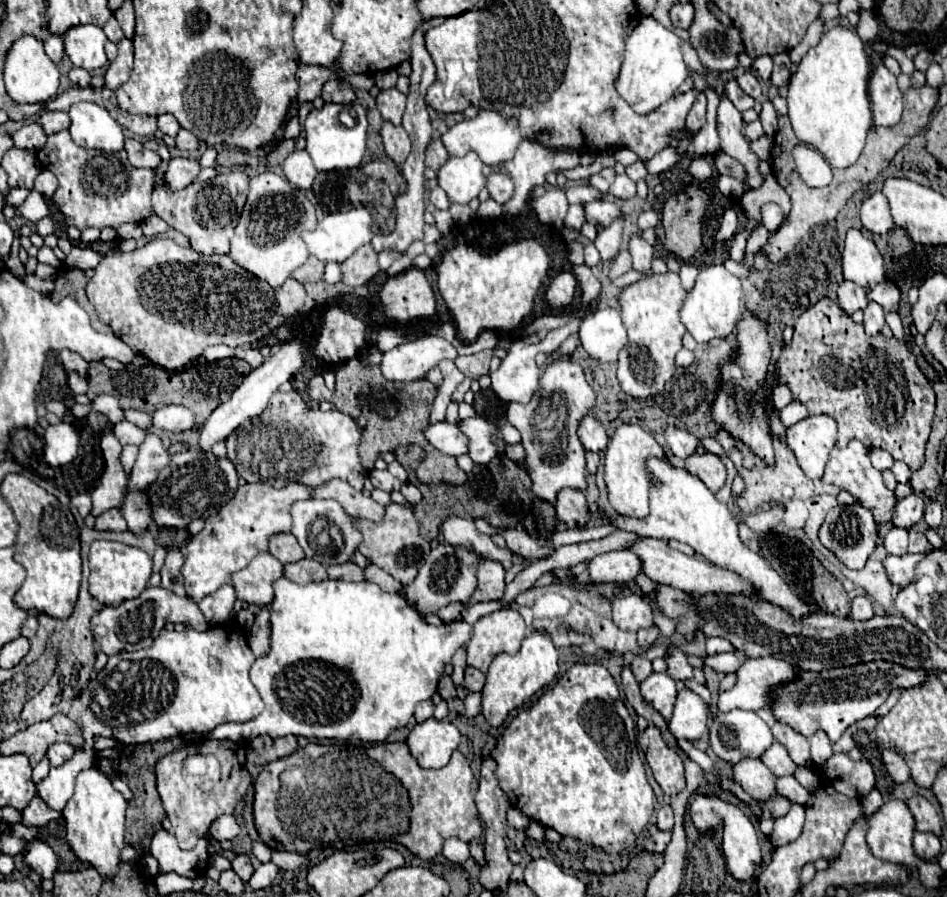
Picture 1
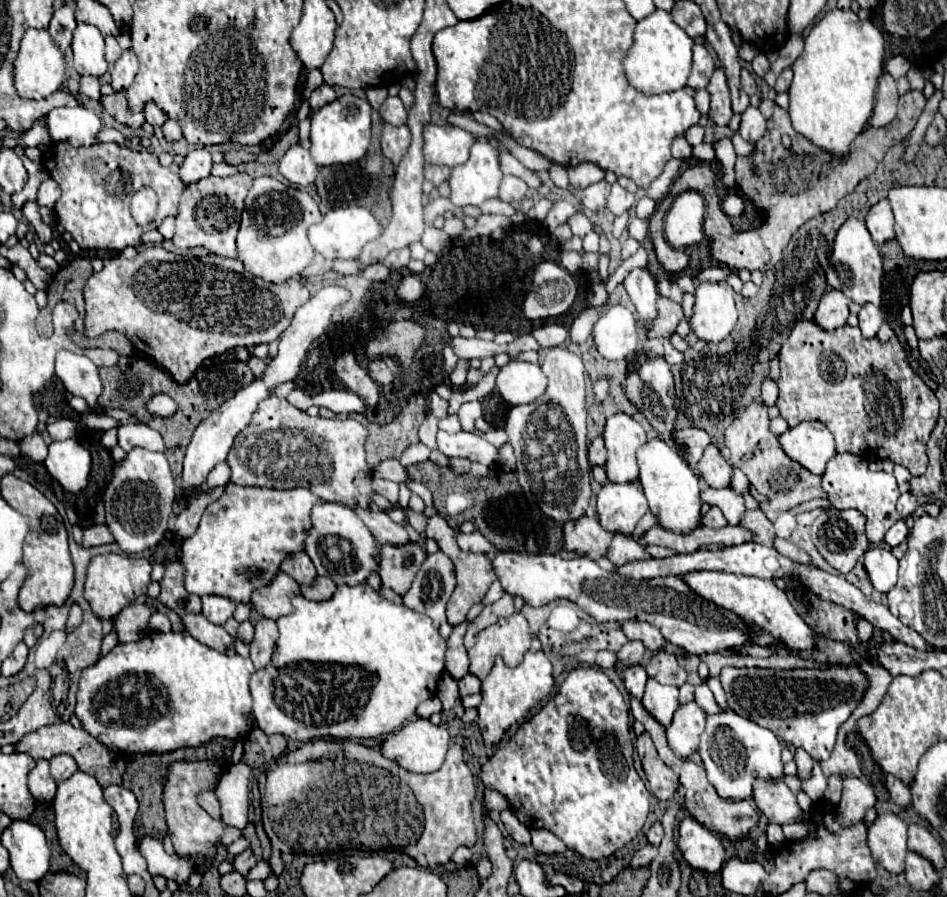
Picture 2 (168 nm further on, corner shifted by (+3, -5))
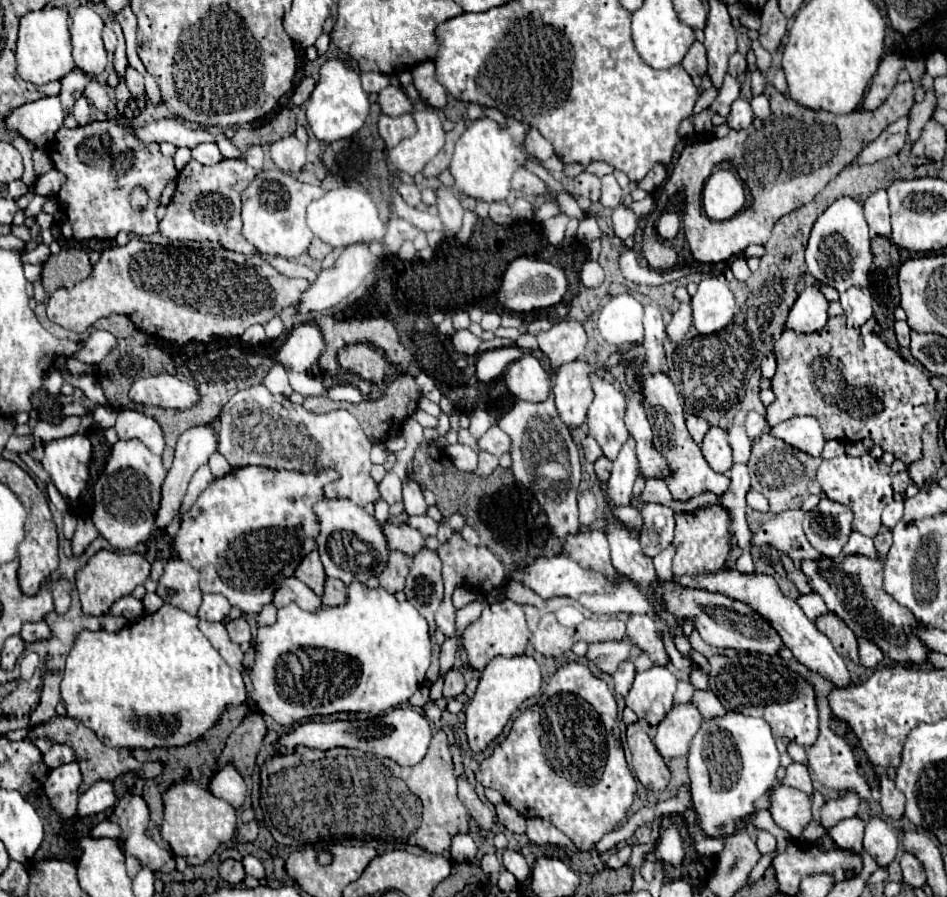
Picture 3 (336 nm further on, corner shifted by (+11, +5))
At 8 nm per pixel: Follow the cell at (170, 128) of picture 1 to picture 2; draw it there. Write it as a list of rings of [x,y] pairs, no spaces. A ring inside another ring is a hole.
[[[148,101],[146,105],[144,105],[144,117],[146,117],[146,121],[150,123],[150,125],[162,125],[164,121],[166,121],[166,115],[156,107],[156,103],[154,101]]]

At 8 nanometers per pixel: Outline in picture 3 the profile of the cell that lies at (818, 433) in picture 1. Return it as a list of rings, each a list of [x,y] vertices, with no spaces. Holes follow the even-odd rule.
[[[792,417],[770,429],[770,435],[786,441],[788,445],[812,455],[820,457],[826,445],[826,437],[820,429],[816,417]]]

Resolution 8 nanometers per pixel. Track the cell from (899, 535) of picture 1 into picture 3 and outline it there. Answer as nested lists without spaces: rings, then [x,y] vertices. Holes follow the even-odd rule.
[[[892,501],[886,509],[884,509],[884,513],[882,513],[882,525],[884,527],[888,527],[888,529],[892,529],[900,519],[902,519],[902,501]]]

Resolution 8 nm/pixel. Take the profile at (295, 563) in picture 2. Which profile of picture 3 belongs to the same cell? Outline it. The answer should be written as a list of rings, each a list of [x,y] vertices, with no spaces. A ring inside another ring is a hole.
[[[316,551],[308,553],[308,557],[304,557],[304,561],[300,561],[300,565],[296,567],[296,573],[294,573],[296,579],[300,579],[302,583],[306,583],[316,595],[322,593],[322,587],[324,587],[324,569],[322,569],[322,563],[320,563],[320,557]]]

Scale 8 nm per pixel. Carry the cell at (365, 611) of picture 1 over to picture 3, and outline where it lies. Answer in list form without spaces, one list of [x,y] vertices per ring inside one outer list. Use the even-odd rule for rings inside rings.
[[[352,581],[348,585],[348,601],[344,605],[320,607],[318,611],[304,611],[296,603],[290,603],[290,605],[278,609],[276,625],[258,629],[254,647],[256,647],[256,661],[254,661],[254,667],[250,671],[250,679],[252,679],[252,687],[254,687],[250,707],[254,711],[270,715],[276,723],[280,723],[284,727],[294,727],[296,723],[300,723],[306,717],[326,717],[326,715],[334,715],[334,713],[372,713],[372,715],[380,715],[380,713],[384,713],[388,709],[394,709],[400,703],[406,703],[414,695],[414,691],[424,683],[424,679],[426,679],[424,675],[426,675],[426,671],[430,667],[430,659],[432,659],[428,623],[424,621],[424,617],[420,617],[420,613],[408,601],[400,603],[386,589],[382,589],[382,587],[370,589],[360,581]]]

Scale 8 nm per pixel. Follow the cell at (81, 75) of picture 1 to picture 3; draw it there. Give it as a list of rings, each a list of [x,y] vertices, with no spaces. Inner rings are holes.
[[[74,69],[72,73],[68,73],[62,81],[62,91],[60,91],[60,99],[62,103],[70,109],[74,105],[74,101],[84,93],[86,85],[88,85],[88,75],[82,69]]]

